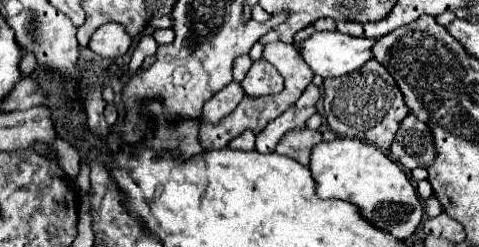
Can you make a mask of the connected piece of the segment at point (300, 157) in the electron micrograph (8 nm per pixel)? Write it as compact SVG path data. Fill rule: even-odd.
M302 127L300 131L288 131L288 135L284 135L284 139L280 139L280 143L276 145L276 153L292 157L302 165L308 165L310 151L320 141L322 141L320 131L312 131L308 127Z

